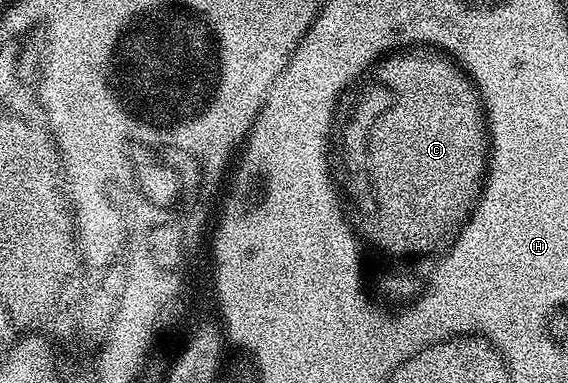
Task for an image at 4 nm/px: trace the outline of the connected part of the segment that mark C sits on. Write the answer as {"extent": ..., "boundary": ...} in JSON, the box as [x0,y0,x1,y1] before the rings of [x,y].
{"extent":[368,49,490,257],"boundary":[[[404,49],[399,53],[389,54],[379,60],[375,71],[375,78],[392,90],[392,104],[386,109],[386,113],[382,113],[382,117],[378,117],[378,121],[368,138],[368,178],[376,198],[374,212],[376,228],[372,231],[372,239],[382,250],[389,251],[392,255],[432,255],[431,257],[439,257],[448,252],[454,245],[458,233],[468,223],[468,218],[471,217],[476,202],[480,200],[480,192],[484,190],[484,181],[488,174],[488,157],[490,154],[488,117],[484,113],[484,103],[480,100],[480,90],[472,84],[472,80],[460,68],[459,63],[445,57],[435,49]]]}

